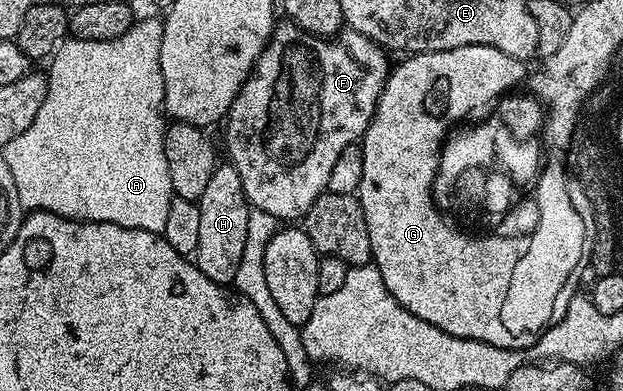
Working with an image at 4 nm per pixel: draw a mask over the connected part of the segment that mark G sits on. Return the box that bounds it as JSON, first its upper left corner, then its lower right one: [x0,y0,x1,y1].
[356,46,528,342]

